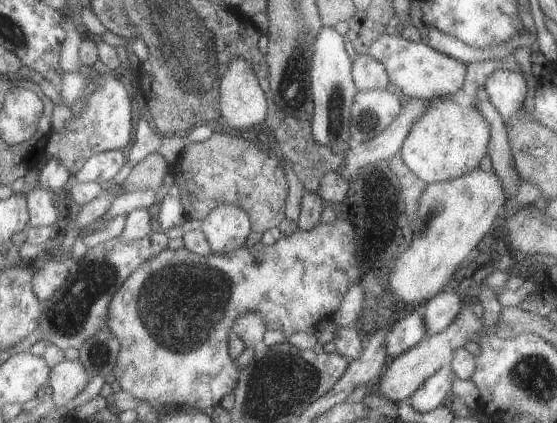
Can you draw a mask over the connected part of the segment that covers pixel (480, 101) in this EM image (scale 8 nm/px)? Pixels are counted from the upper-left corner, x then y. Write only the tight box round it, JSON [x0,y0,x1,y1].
[471,87,517,197]

